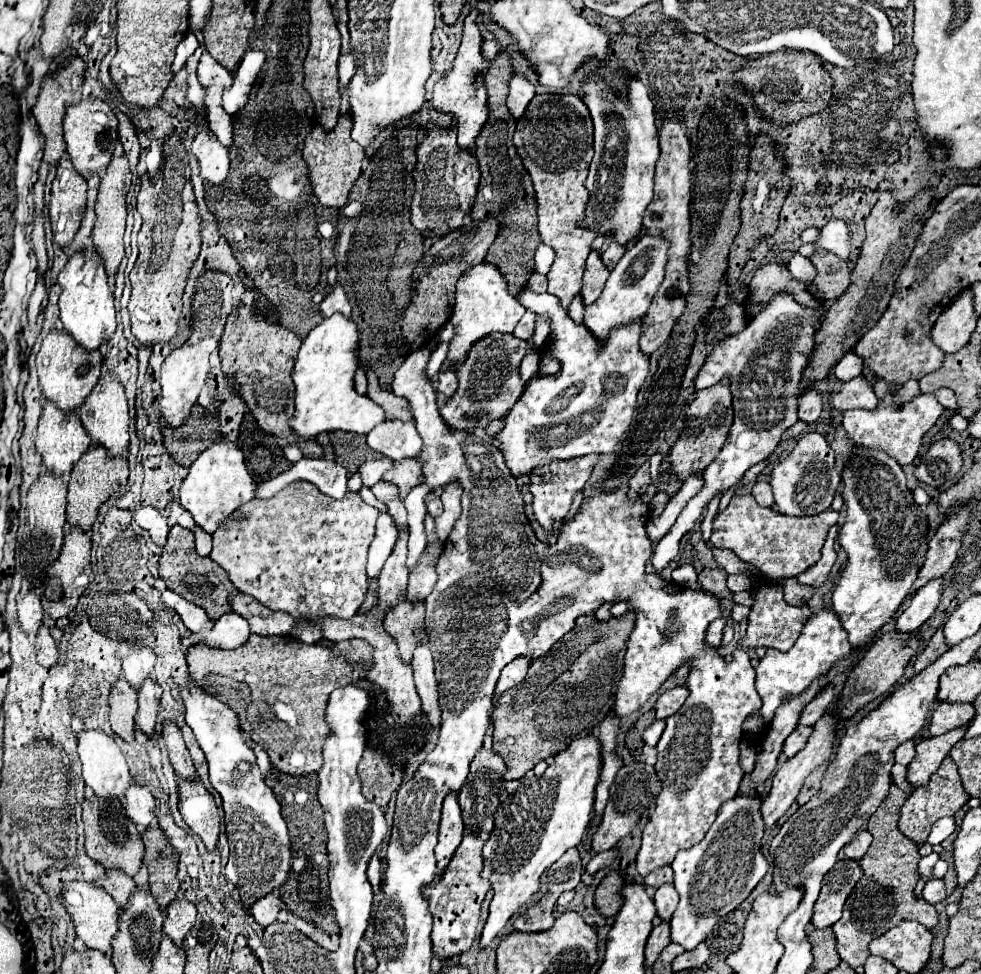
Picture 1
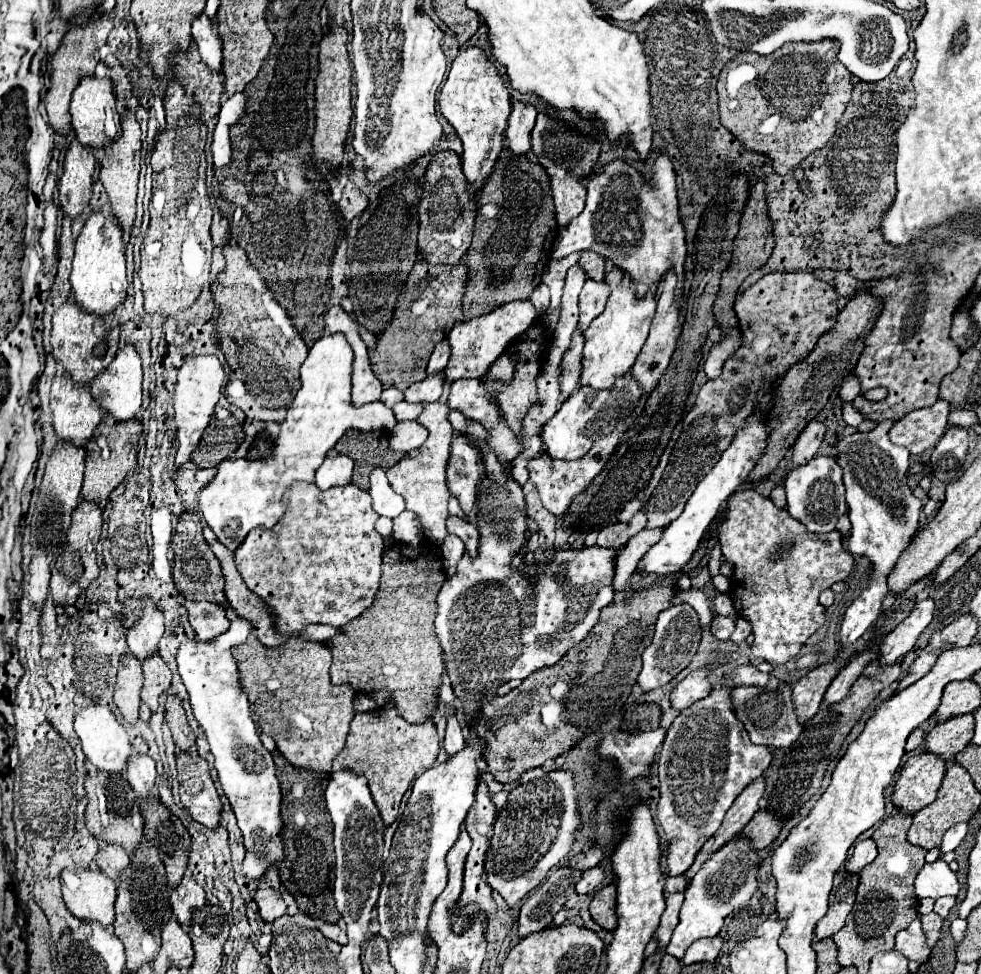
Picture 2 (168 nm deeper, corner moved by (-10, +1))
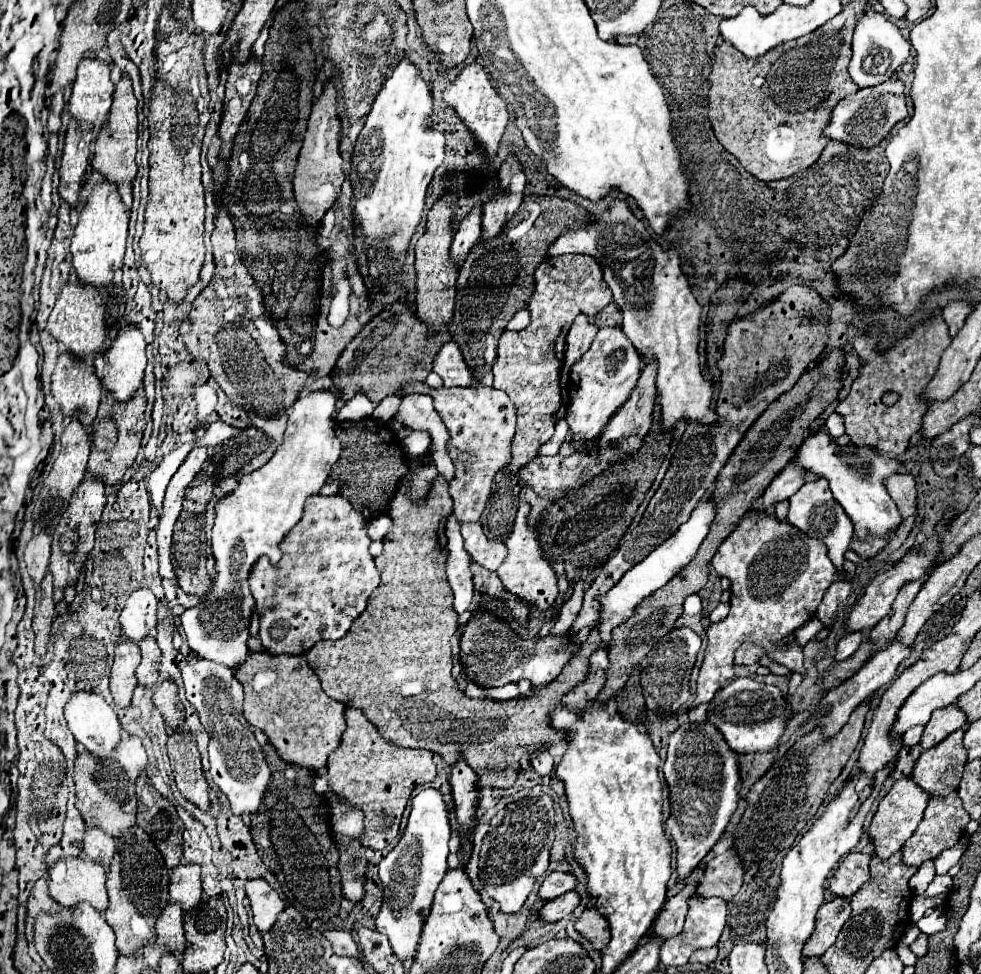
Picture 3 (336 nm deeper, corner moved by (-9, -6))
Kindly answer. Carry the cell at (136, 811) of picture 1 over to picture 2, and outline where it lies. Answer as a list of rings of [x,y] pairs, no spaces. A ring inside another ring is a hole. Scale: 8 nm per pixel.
[[[133,753],[127,767],[127,781],[141,799],[149,799],[151,795],[155,795],[155,777],[155,761],[147,755]]]

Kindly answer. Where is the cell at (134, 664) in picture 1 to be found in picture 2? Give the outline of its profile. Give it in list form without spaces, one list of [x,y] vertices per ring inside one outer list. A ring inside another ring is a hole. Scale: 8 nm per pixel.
[[[145,599],[143,617],[127,631],[127,645],[131,653],[143,663],[147,657],[157,653],[163,631],[163,613],[157,611],[157,607],[149,599]]]

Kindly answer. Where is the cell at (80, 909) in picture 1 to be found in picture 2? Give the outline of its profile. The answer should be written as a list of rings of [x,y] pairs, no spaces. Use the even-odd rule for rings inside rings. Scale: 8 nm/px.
[[[67,869],[61,873],[61,889],[63,889],[63,899],[67,903],[67,909],[81,921],[85,923],[101,923],[105,929],[111,929],[115,923],[115,899],[117,899],[117,885],[113,879],[105,877],[103,871],[99,869]]]

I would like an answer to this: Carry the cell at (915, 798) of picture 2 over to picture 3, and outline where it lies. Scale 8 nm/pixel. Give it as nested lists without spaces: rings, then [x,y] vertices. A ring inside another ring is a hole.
[[[912,778],[898,780],[892,786],[892,790],[880,800],[878,810],[876,810],[876,814],[874,814],[874,818],[872,818],[870,826],[868,826],[868,836],[874,842],[874,854],[880,860],[890,858],[896,850],[900,850],[904,846],[904,842],[912,836],[912,832],[920,824],[924,808],[928,806],[928,800],[930,800],[930,796],[920,786],[914,786]]]

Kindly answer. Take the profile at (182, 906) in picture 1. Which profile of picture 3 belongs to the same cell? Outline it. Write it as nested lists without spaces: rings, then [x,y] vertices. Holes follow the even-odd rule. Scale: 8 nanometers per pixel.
[[[180,862],[170,874],[170,902],[180,902],[184,910],[194,908],[200,902],[200,866],[192,862]]]

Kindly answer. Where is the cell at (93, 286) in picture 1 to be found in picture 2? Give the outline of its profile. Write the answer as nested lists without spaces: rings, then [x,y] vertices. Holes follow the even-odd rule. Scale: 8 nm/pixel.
[[[93,213],[85,223],[75,243],[75,259],[71,271],[71,289],[75,303],[89,315],[105,317],[113,313],[127,299],[127,277],[125,277],[125,253],[121,241],[121,227],[115,217]]]

